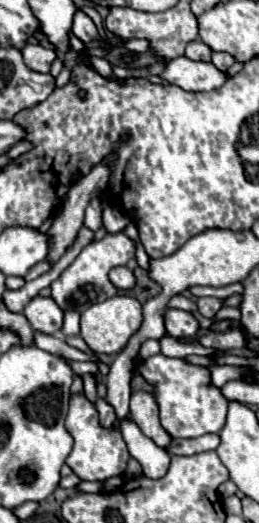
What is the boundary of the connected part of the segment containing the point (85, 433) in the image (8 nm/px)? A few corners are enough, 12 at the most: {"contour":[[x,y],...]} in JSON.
{"contour":[[86,396],[70,400],[66,464],[80,480],[124,474],[120,430],[100,426]]}

